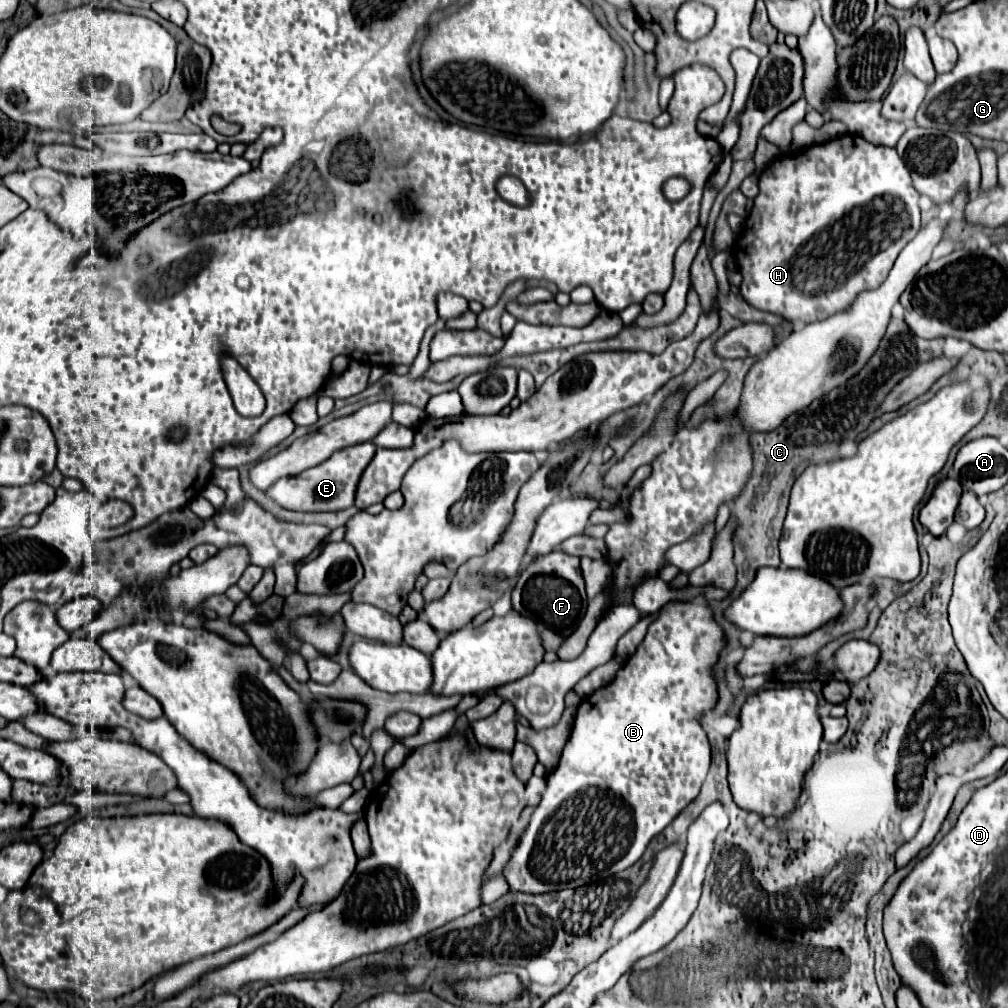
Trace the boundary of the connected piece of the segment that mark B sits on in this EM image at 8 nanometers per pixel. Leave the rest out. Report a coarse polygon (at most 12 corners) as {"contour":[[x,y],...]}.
{"contour":[[670,602],[582,700],[502,870],[630,868],[700,792],[724,646]]}

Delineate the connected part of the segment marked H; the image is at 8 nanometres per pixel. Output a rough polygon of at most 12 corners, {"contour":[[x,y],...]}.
{"contour":[[894,148],[776,158],[732,254],[740,292],[824,320],[920,228]]}

